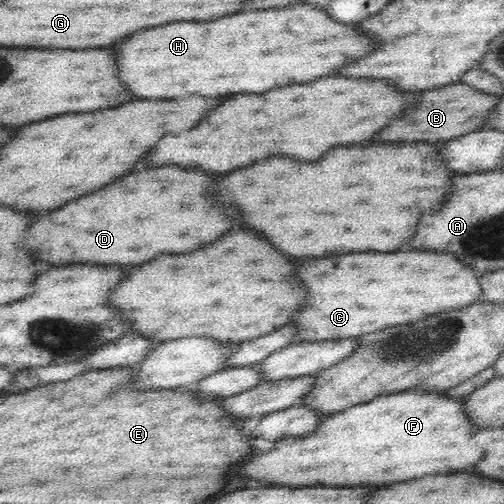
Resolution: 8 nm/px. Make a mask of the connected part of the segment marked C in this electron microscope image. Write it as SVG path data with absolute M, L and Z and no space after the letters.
M358 252L346 254L338 258L322 258L322 260L304 260L298 268L298 276L310 290L310 304L296 314L296 318L288 325L296 327L298 342L317 340L338 340L362 336L378 332L393 325L412 324L426 320L428 316L464 310L480 300L480 274L456 260L456 256L448 252Z

